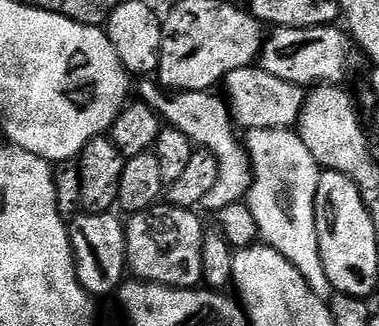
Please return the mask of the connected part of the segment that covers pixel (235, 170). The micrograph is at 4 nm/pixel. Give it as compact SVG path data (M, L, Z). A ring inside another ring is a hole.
M182 91L168 97L169 104L163 110L164 122L187 133L194 145L212 153L219 165L219 181L215 181L215 189L203 197L201 207L215 213L227 205L242 202L253 184L253 166L246 144L240 138L237 140L239 131L229 113L228 102L213 91Z

